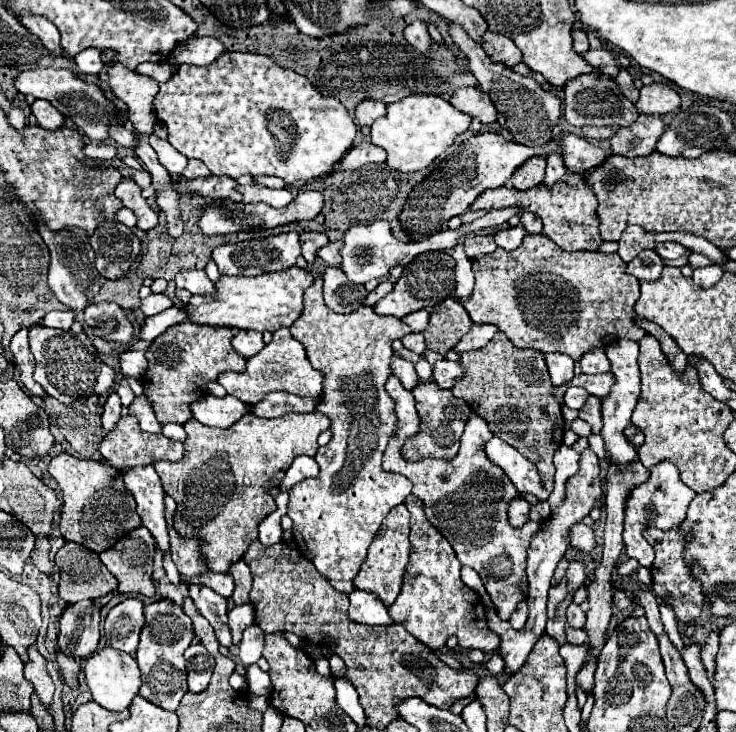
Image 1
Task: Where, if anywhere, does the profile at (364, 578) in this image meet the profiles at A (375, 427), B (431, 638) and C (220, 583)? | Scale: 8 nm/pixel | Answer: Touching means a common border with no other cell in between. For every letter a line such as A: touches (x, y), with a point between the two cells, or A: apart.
A: touches (372, 541)
B: touches (409, 553)
C: apart

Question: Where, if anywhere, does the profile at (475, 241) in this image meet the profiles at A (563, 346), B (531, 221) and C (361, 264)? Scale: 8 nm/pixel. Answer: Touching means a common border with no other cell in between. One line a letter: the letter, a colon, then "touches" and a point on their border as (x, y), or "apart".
A: touches (485, 253)
B: apart
C: touches (466, 234)

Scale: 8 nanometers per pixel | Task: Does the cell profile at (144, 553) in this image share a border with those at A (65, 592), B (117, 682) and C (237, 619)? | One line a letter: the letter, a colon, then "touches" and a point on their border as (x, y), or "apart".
A: touches (109, 571)
B: apart
C: apart

